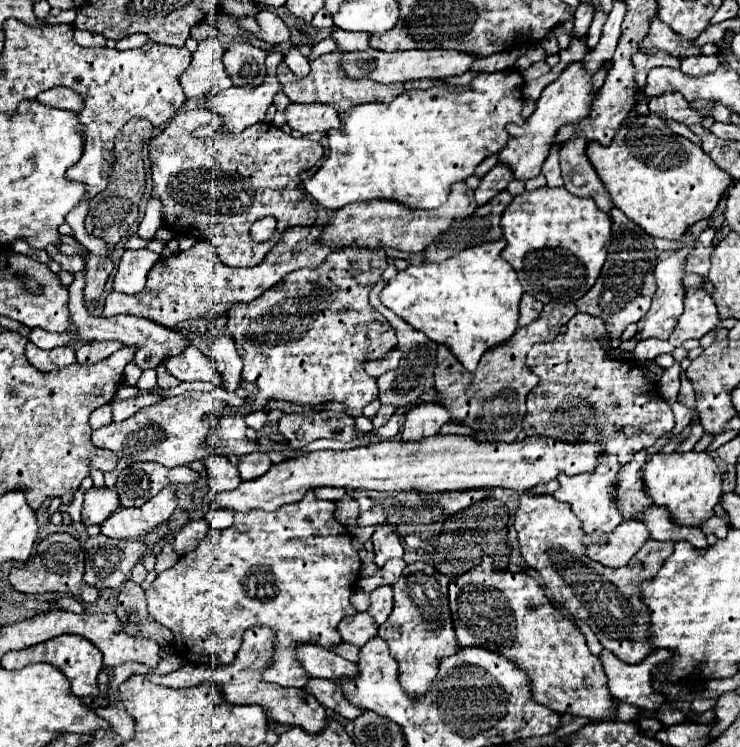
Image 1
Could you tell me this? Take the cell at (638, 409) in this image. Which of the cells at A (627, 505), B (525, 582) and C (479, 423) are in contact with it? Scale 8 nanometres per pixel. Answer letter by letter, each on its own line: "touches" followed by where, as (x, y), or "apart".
A: touches (631, 459)
B: apart
C: touches (534, 373)

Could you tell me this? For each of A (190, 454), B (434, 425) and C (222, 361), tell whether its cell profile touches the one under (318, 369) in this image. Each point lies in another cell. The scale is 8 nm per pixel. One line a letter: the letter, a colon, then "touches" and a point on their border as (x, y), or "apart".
A: touches (205, 438)
B: apart
C: touches (239, 356)

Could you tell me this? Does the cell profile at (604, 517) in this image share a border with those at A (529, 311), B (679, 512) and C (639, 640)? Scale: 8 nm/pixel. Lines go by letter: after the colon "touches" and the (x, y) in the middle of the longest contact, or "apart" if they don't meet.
A: apart
B: apart
C: touches (571, 510)

